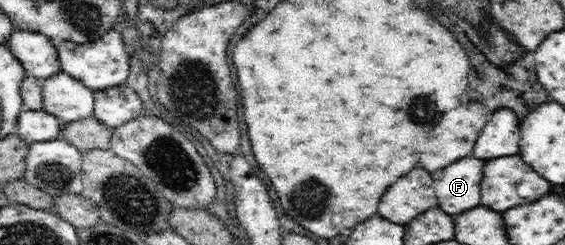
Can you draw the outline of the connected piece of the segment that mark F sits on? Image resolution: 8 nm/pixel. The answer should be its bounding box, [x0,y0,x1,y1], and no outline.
[433,156,485,214]

